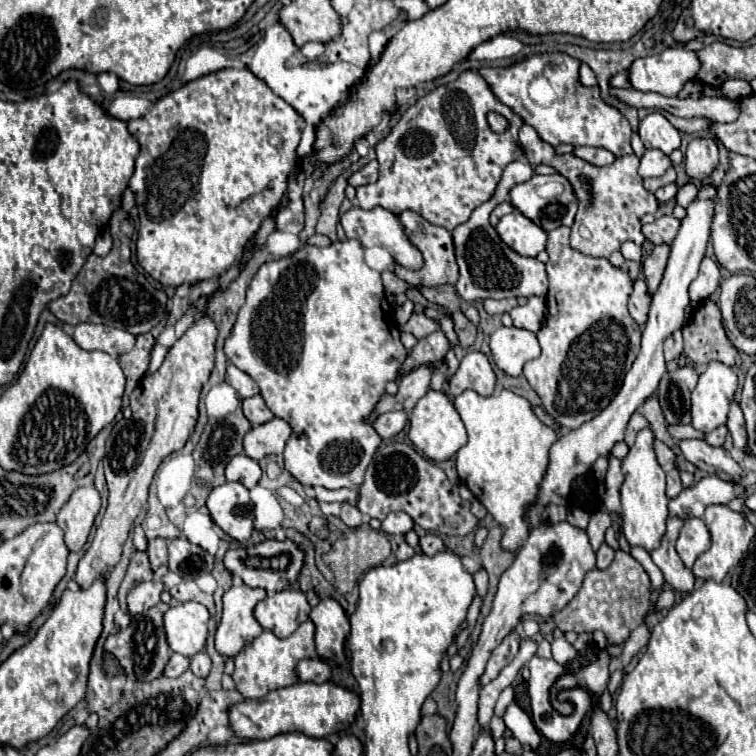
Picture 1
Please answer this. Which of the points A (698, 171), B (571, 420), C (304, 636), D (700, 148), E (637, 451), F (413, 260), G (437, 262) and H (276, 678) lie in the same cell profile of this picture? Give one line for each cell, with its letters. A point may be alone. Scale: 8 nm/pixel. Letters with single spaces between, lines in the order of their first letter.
A D
B
C H
E
F
G

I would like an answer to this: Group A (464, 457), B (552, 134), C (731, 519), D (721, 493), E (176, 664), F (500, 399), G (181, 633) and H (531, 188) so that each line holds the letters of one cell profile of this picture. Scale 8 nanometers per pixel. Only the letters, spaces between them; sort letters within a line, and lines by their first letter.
A F
B
C
D
E
G
H

